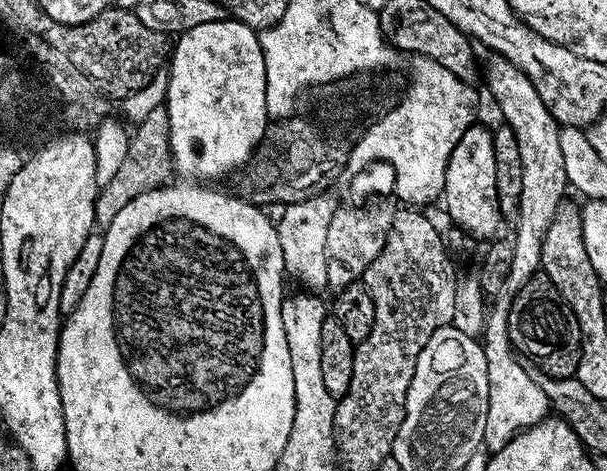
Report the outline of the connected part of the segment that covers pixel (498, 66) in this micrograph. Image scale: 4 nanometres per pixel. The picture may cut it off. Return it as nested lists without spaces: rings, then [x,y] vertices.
[[[500,56],[490,57],[490,62],[484,63],[483,82],[489,85],[497,106],[501,109],[504,125],[515,132],[515,140],[519,140],[519,156],[523,156],[523,196],[519,200],[519,208],[515,225],[517,235],[511,238],[513,244],[513,259],[511,260],[511,272],[507,272],[507,280],[503,284],[500,294],[492,299],[485,315],[485,327],[483,333],[483,345],[487,356],[487,384],[489,385],[489,399],[487,400],[487,428],[485,429],[484,449],[490,455],[498,454],[516,434],[521,434],[527,427],[539,424],[550,413],[549,398],[543,392],[540,381],[532,378],[524,370],[522,359],[515,353],[509,339],[509,309],[513,303],[513,297],[541,270],[541,245],[547,228],[551,228],[551,220],[557,214],[557,209],[562,206],[561,198],[567,191],[567,181],[564,172],[563,153],[559,146],[559,123],[553,119],[547,104],[539,100],[539,92],[535,92],[535,84],[515,64]]]

